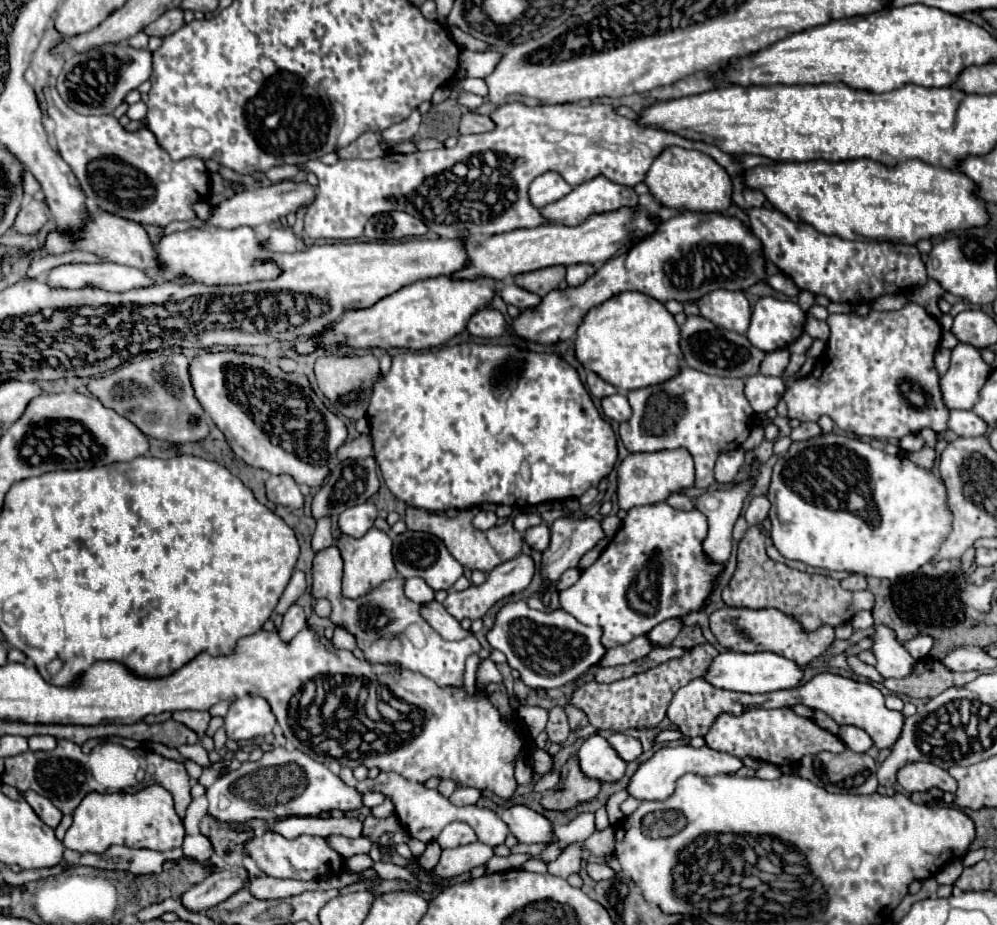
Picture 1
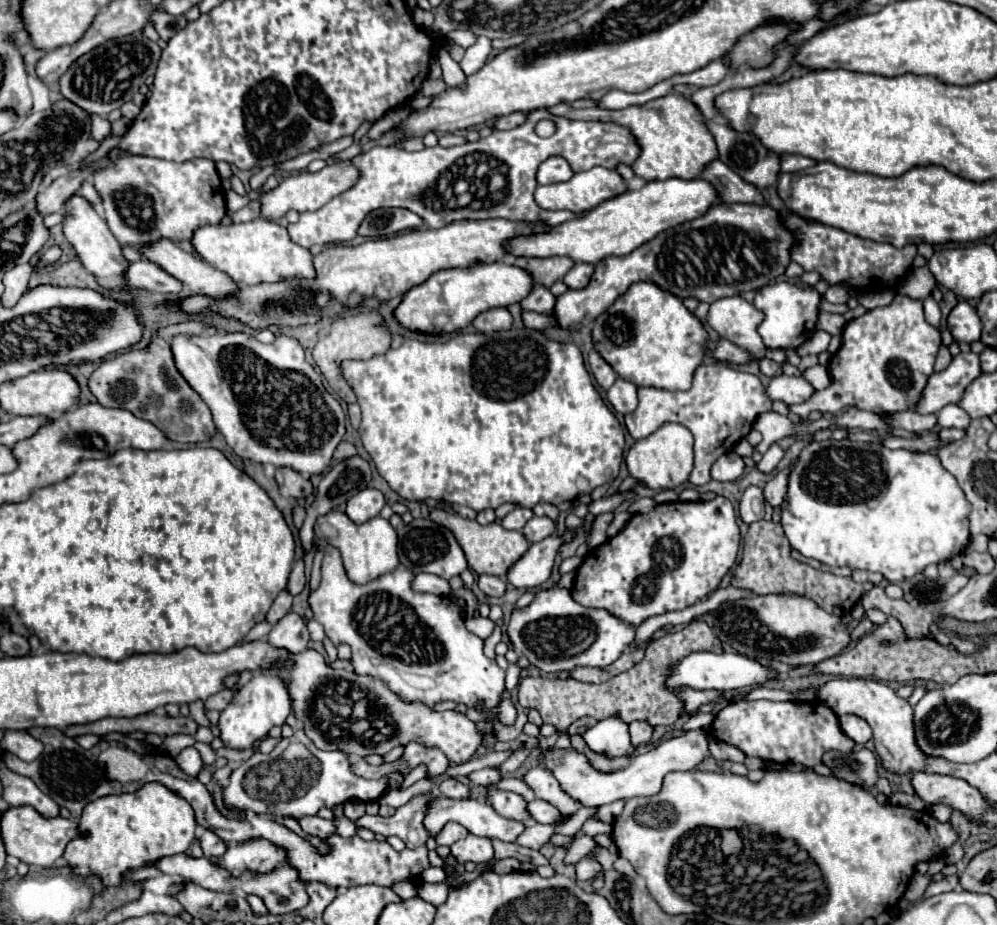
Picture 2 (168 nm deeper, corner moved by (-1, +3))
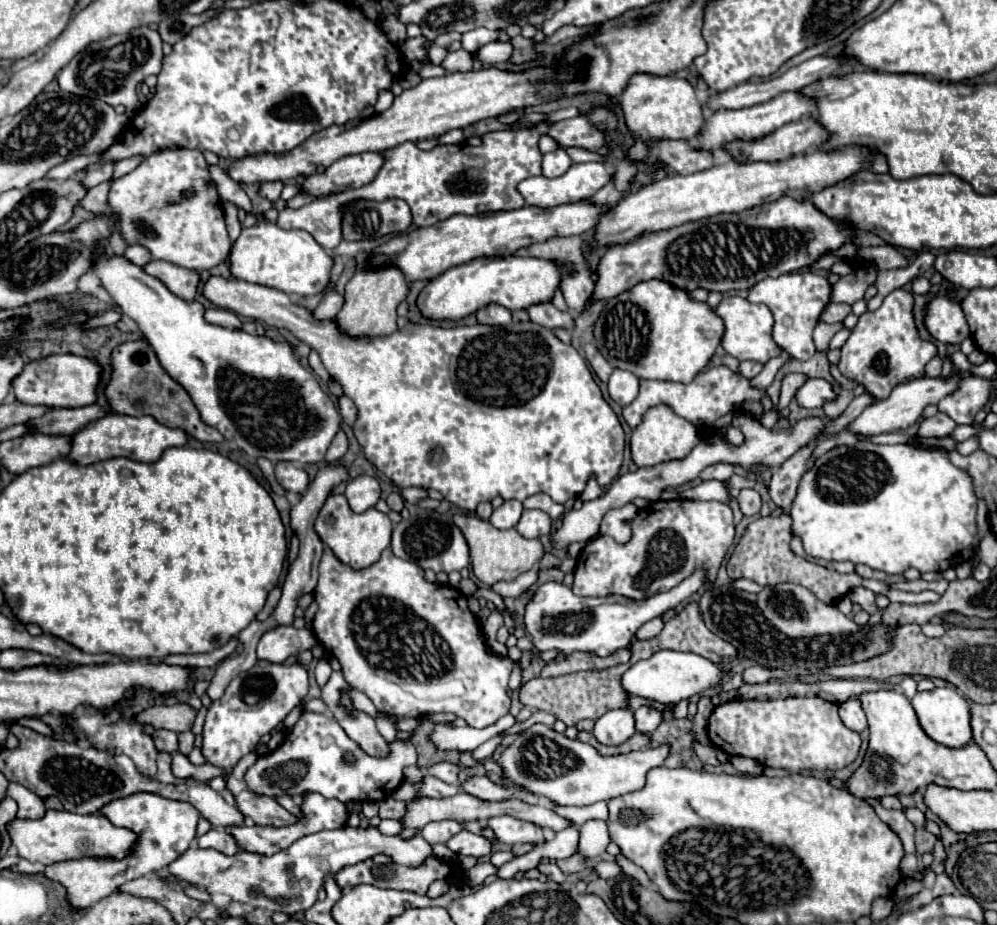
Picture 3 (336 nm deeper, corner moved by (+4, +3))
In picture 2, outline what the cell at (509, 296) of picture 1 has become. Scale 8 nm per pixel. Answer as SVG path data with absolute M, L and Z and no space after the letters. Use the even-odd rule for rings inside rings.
M534 284L534 288L520 302L520 306L524 310L532 310L532 312L540 312L540 314L550 314L552 308L554 308L554 302L556 302L556 296L548 288L544 288L540 284Z

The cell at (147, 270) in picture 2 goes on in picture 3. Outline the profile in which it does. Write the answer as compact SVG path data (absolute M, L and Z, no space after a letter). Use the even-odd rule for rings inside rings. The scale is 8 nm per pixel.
M151 260L145 268L147 274L159 278L175 296L183 298L183 300L193 300L201 282L199 272L189 270L189 268L181 268L177 264L169 264L163 260Z

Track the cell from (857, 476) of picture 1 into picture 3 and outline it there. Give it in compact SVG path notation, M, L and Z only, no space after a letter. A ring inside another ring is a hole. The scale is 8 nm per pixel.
M857 440L855 444L847 446L837 446L829 450L825 456L821 456L811 470L805 472L801 478L797 496L791 506L791 518L793 518L793 534L803 540L805 552L815 558L825 558L825 560L849 560L853 564L865 564L875 570L883 570L887 574L903 574L909 566L917 568L919 572L943 572L951 566L959 566L961 562L967 562L969 558L975 556L979 538L977 538L977 496L973 490L973 478L963 470L951 464L947 458L947 452L941 448L921 448L915 444L895 444L895 446L885 446L885 444L873 444L869 440Z

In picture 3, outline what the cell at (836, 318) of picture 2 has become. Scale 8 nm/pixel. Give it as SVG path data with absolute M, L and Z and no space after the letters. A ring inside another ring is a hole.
M829 304L825 308L825 312L821 314L821 320L827 322L827 324L835 324L835 322L843 322L845 316L851 312L851 306L849 304Z

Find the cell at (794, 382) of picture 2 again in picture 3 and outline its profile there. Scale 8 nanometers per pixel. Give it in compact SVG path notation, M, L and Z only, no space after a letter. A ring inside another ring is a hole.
M809 378L799 390L797 390L797 402L805 408L821 408L825 402L831 402L837 398L837 392L833 390L833 384L821 378Z

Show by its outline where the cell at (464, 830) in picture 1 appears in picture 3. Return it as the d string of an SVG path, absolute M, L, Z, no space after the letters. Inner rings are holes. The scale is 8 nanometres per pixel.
M439 820L433 824L427 824L421 830L421 836L429 842L429 844L445 844L453 834L457 834L461 830L461 824L455 820Z

